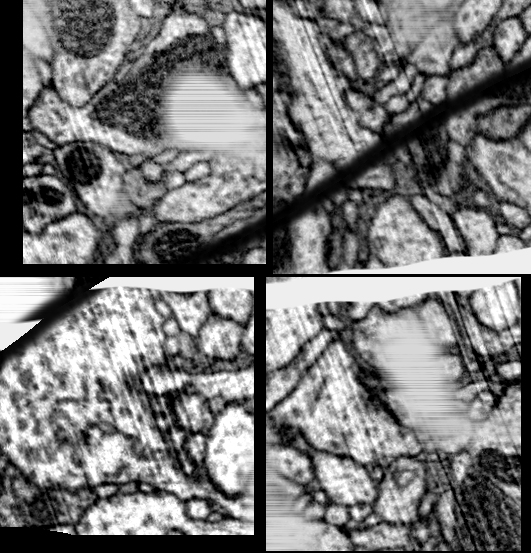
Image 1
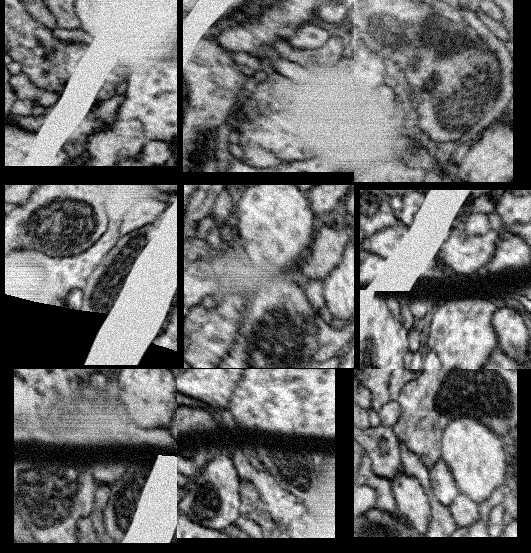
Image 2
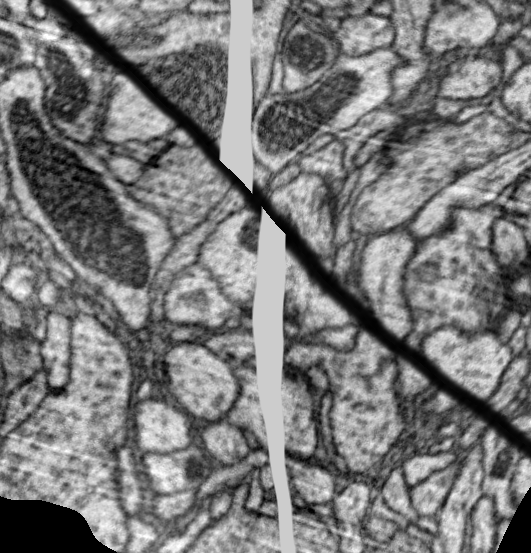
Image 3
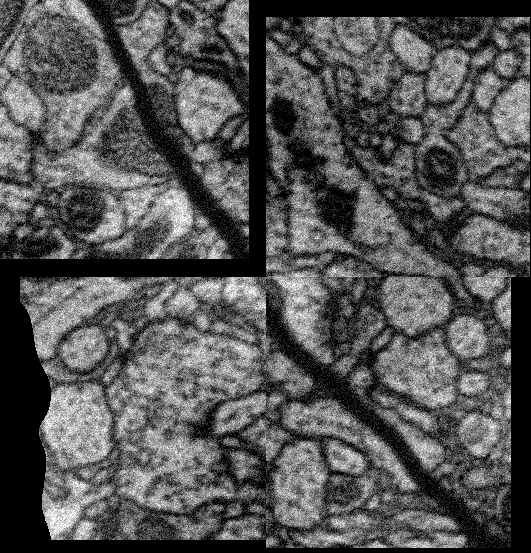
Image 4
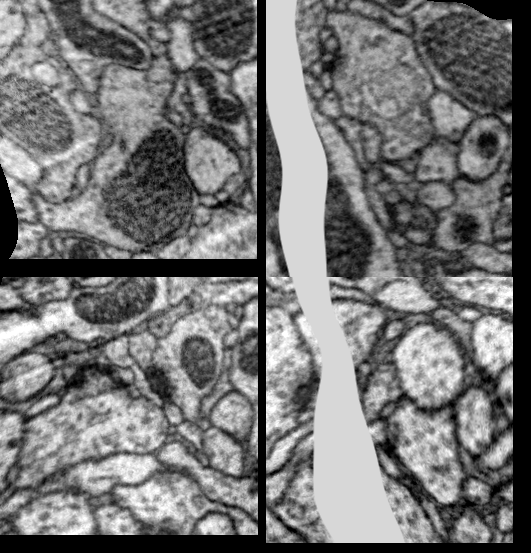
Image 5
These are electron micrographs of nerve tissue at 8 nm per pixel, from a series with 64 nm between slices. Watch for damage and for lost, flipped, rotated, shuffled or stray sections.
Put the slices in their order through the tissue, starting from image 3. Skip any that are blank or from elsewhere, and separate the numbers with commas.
3, 5, 4, 1, 2

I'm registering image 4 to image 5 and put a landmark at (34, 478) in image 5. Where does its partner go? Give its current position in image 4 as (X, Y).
(139, 441)

